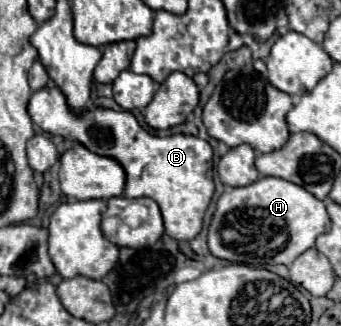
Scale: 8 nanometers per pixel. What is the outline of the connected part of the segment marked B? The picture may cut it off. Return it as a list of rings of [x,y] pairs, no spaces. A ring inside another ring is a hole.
[[[45,86],[31,94],[27,104],[27,112],[31,120],[45,132],[65,136],[69,140],[77,140],[95,154],[115,158],[127,174],[125,196],[153,198],[163,214],[165,234],[175,240],[193,240],[203,228],[203,216],[211,204],[215,194],[213,184],[213,152],[211,146],[195,136],[175,134],[175,136],[153,136],[145,132],[131,112],[115,112],[95,108],[91,112],[83,112],[75,116],[67,104],[65,96],[57,86]]]

